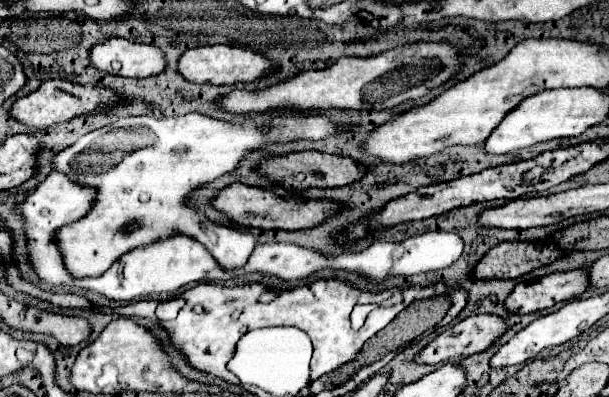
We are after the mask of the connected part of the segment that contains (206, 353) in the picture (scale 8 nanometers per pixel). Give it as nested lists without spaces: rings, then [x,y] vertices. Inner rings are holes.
[[[319,278],[311,282],[309,286],[293,288],[283,292],[277,300],[269,304],[261,304],[259,296],[267,290],[267,286],[259,282],[251,284],[241,284],[241,286],[223,286],[223,288],[213,288],[213,286],[195,286],[187,292],[181,294],[181,298],[187,302],[179,316],[173,322],[163,322],[163,326],[171,332],[173,344],[181,348],[181,352],[189,358],[189,364],[205,370],[209,374],[215,374],[223,380],[229,380],[233,376],[227,370],[227,362],[233,358],[235,348],[239,338],[253,330],[253,328],[263,328],[263,326],[277,326],[277,324],[289,324],[297,326],[303,332],[309,334],[313,340],[313,368],[317,368],[317,380],[325,374],[331,374],[339,370],[341,366],[349,364],[355,360],[355,356],[363,350],[363,344],[373,338],[379,330],[383,328],[373,328],[365,326],[361,330],[351,330],[349,314],[353,306],[359,300],[381,300],[383,296],[379,292],[371,290],[359,290],[349,282],[343,282],[339,278]]]

